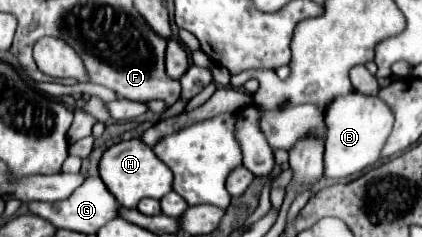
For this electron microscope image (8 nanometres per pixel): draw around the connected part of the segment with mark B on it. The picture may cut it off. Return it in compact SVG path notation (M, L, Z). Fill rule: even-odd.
M352 91L338 99L332 99L324 111L326 131L326 151L324 151L324 177L328 179L352 179L360 175L366 167L374 165L380 151L390 135L394 115L390 107L378 97Z

